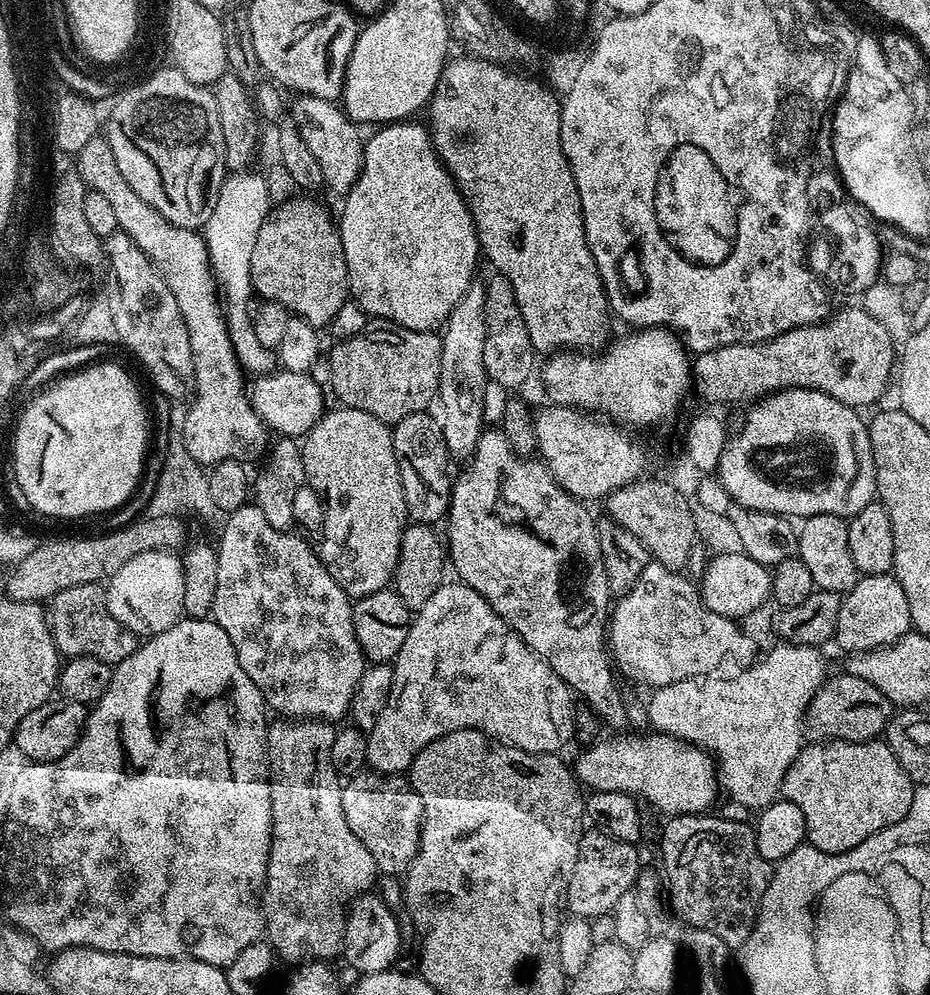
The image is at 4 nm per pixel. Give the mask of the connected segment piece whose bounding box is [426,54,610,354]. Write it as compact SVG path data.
M471 54L461 55L461 60L449 59L444 65L438 86L434 90L432 99L426 105L428 112L427 127L430 129L432 146L440 156L445 168L452 179L456 181L468 209L472 211L472 220L476 224L476 236L480 240L483 259L489 260L496 267L495 271L504 276L514 286L514 294L518 306L522 310L522 322L526 322L526 330L530 334L530 342L537 353L555 354L561 350L575 350L581 354L592 354L603 349L609 343L608 316L608 292L604 289L604 283L600 277L598 266L594 262L594 254L588 245L586 230L584 229L584 215L582 214L582 202L578 198L578 186L574 182L574 174L568 168L568 159L562 150L562 138L560 137L560 105L556 92L548 84L536 80L523 80L515 76L503 64L492 64L488 60L479 60Z

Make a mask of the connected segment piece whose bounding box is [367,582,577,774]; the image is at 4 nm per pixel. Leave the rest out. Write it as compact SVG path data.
M445 582L440 585L438 590L434 590L432 597L426 601L426 606L419 608L413 615L412 624L406 634L406 642L402 642L402 650L398 650L396 659L392 664L392 689L390 690L390 698L386 702L386 710L382 710L378 722L374 722L374 730L367 733L367 767L389 774L407 773L416 755L422 750L426 750L426 746L430 746L430 742L434 742L454 730L466 730L467 728L483 732L484 735L491 736L492 739L505 744L510 744L513 748L521 748L527 752L551 752L556 754L561 751L559 748L564 748L571 742L572 735L576 732L575 703L577 704L577 701L574 699L574 693L568 687L568 683L562 678L558 678L558 674L554 674L554 670L550 670L550 666L545 660L538 654L534 654L530 650L530 646L526 646L526 642L522 642L520 635L493 610L490 602L486 602L486 598L482 598L482 594L478 594L468 584Z

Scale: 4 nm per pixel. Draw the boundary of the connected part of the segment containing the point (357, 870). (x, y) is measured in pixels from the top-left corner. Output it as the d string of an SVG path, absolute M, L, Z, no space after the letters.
M276 718L268 725L268 781L270 782L270 802L272 803L272 841L268 855L268 873L264 883L262 907L264 909L264 930L266 939L272 945L272 951L281 961L307 962L309 960L324 960L341 951L344 943L344 921L346 906L351 905L359 896L373 891L372 883L378 877L378 869L374 862L374 854L358 842L358 838L346 823L346 814L342 811L342 780L330 758L330 746L334 746L337 729L326 720L302 720L299 718Z

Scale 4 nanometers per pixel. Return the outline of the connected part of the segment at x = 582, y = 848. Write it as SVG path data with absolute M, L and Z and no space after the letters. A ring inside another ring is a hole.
M599 830L585 831L580 838L578 858L568 879L566 908L571 915L607 917L614 910L622 894L633 891L636 876L642 869L637 845L627 844Z

